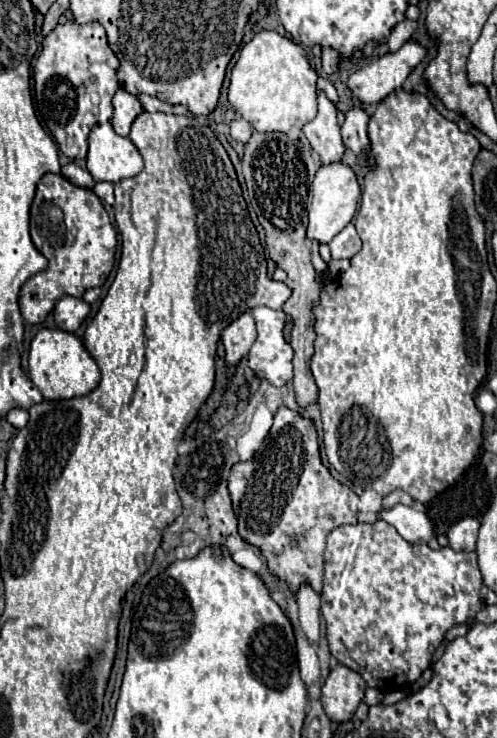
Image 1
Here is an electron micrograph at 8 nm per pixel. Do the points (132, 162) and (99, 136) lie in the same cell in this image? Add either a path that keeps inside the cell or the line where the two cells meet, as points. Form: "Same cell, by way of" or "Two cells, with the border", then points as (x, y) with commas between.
Same cell, by way of (114, 151)

